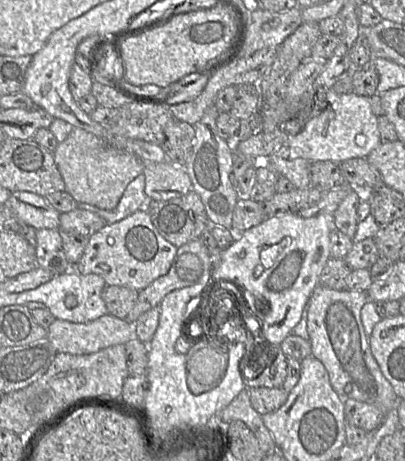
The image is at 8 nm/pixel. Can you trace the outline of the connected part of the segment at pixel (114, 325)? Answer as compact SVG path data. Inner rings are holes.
M111 314L88 323L55 319L47 328L47 339L58 353L83 355L125 344L134 336L134 324Z

